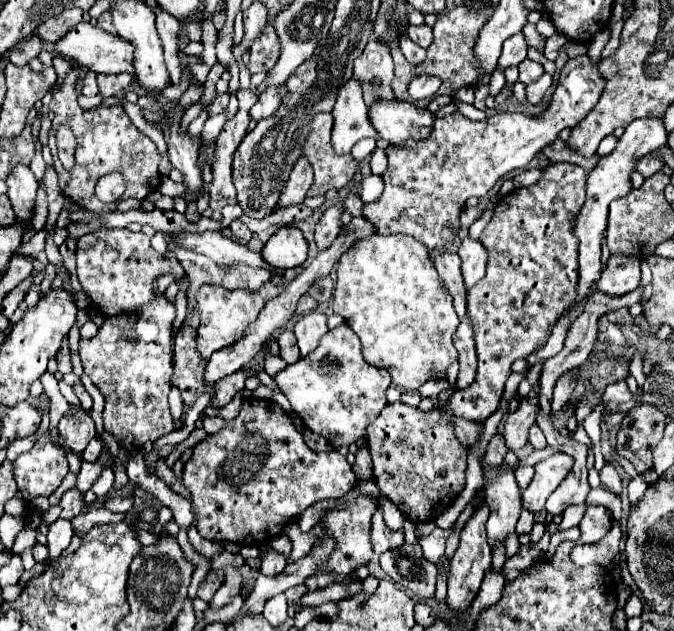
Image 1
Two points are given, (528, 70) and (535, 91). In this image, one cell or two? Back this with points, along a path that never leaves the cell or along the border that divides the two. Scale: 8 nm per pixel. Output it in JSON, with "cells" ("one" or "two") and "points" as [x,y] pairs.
{"cells":"two","points":[[527,86],[531,83],[534,83],[535,81],[538,81],[544,75],[544,73]]}

